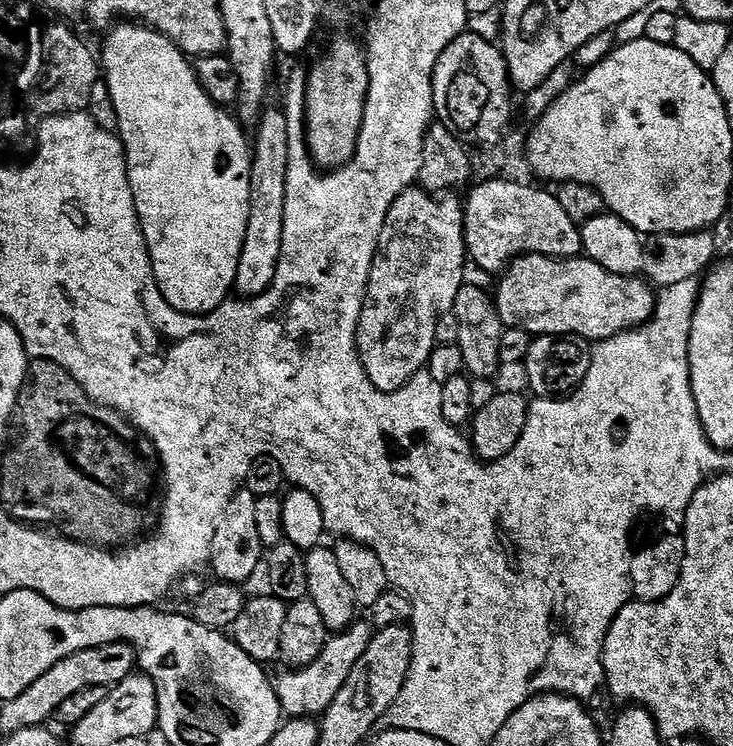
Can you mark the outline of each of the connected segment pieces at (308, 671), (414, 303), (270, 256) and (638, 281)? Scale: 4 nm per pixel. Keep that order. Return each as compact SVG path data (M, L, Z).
M353 622L344 632L329 635L326 646L314 662L304 668L285 671L281 680L275 681L276 693L280 699L280 711L288 718L320 718L328 707L338 698L338 690L346 686L346 678L350 678L350 670L358 666L358 658L366 654L366 646L370 646L374 635L371 623Z
M419 186L407 188L402 194L398 194L398 198L394 198L394 206L390 206L390 214L386 214L386 222L382 226L382 234L378 238L378 246L376 247L376 257L372 263L370 270L370 278L368 279L368 292L364 295L364 309L360 315L360 325L356 331L356 348L360 352L360 361L366 370L366 374L370 378L370 382L374 382L374 386L379 392L393 392L399 388L403 388L405 384L410 382L410 378L414 378L427 365L432 352L438 347L435 340L435 324L441 315L445 312L451 312L456 306L456 295L458 290L466 282L464 276L464 264L466 265L466 249L464 247L464 204L461 197L456 194L444 194L439 200L439 195L433 194L429 189Z
M265 107L264 111L260 113L260 118L255 125L254 131L256 131L256 140L254 136L254 147L252 148L252 173L250 174L250 218L246 222L246 242L242 242L242 258L238 258L238 274L236 275L235 286L235 291L244 298L260 296L274 282L274 274L276 273L276 267L278 266L280 255L282 254L282 230L284 229L284 219L286 218L286 166L288 165L290 154L288 123L286 122L286 114L284 113L283 107Z
M522 256L512 261L499 280L494 299L500 320L505 328L520 328L533 337L580 336L589 342L599 342L643 324L656 310L657 293L647 279L639 275L619 276L589 258L557 260L554 256Z

